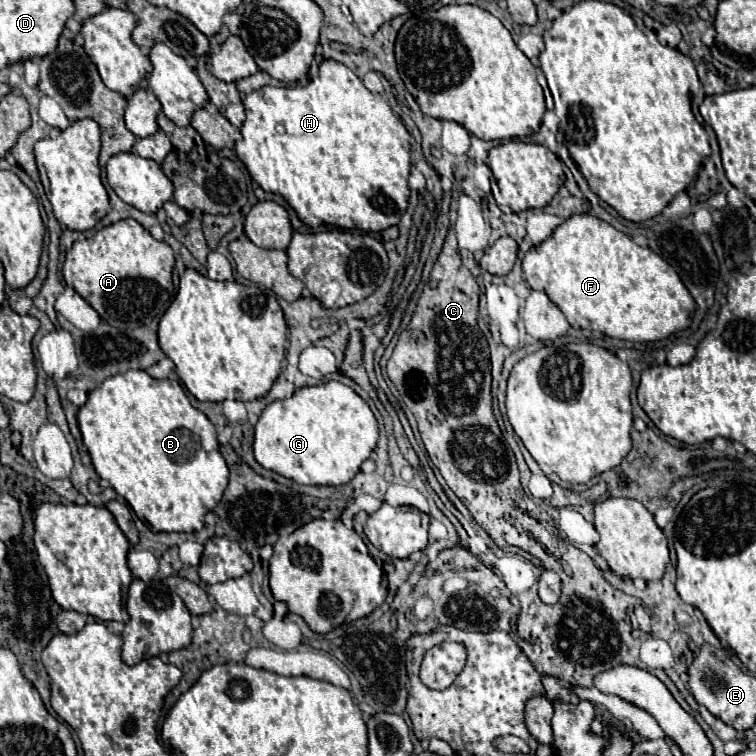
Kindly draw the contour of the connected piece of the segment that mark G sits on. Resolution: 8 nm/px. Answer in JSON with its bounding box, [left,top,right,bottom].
[254,380,378,486]

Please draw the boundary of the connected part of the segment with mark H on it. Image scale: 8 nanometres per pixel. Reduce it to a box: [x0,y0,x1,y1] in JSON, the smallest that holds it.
[236,60,412,232]

